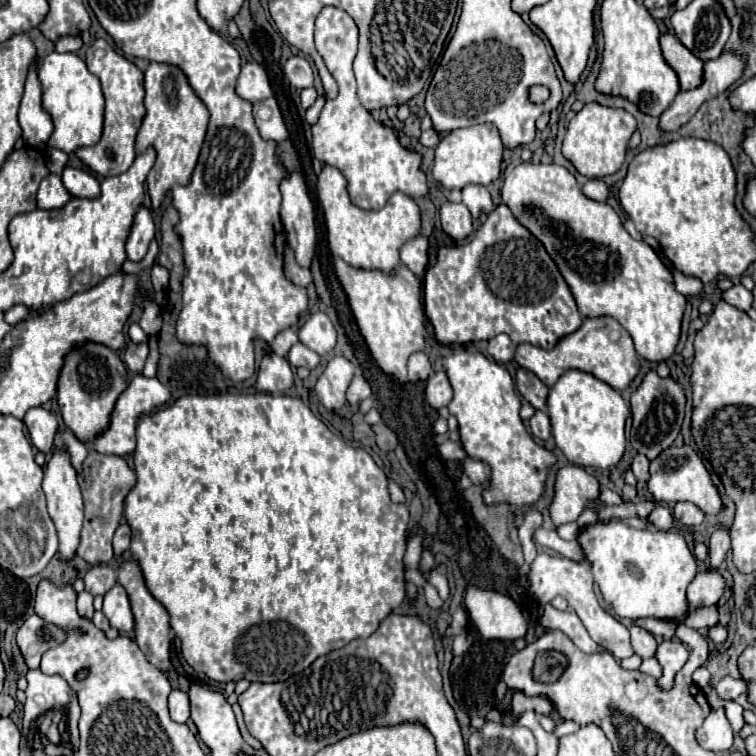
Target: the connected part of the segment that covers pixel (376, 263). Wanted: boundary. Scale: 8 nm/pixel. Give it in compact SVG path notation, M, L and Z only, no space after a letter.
M323 165L319 173L316 197L325 213L331 253L335 257L341 257L345 263L353 267L391 271L395 265L399 265L399 247L405 241L413 239L421 227L421 211L417 203L401 191L393 193L391 199L385 203L385 207L377 211L365 211L355 207L349 199L347 179L337 167L331 167L331 165Z

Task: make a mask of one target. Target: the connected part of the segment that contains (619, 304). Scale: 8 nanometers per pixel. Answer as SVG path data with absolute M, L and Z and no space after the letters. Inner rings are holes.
M555 163L517 165L505 177L501 197L515 219L545 245L569 285L581 315L609 315L617 319L631 335L637 355L647 361L659 363L675 353L687 301L675 289L673 277L657 253L645 241L637 241L625 231L611 205L585 197L575 175ZM529 207L541 209L541 215L537 209L529 211ZM553 221L567 227L553 225Z

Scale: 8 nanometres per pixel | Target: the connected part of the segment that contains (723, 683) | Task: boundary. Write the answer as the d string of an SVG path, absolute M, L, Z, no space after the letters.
M725 677L721 679L717 685L715 685L715 691L717 695L721 695L721 699L731 699L735 701L739 695L743 695L747 691L747 685L743 679L731 679L731 677Z

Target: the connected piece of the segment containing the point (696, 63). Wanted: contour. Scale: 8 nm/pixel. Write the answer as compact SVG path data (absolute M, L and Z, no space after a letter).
M661 35L661 51L667 65L677 73L681 91L689 91L701 85L703 61L697 59L687 47L683 47L677 37Z

